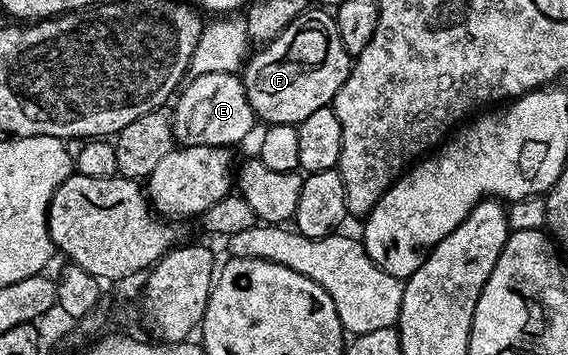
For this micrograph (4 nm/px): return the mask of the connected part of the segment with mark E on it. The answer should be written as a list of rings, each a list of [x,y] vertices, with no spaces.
[[[208,72],[207,75],[201,75],[198,78],[191,77],[181,87],[177,98],[173,103],[173,106],[175,106],[174,110],[172,109],[172,121],[174,123],[174,140],[178,146],[225,146],[234,148],[237,142],[244,141],[254,130],[256,115],[246,95],[242,79],[237,73]]]

